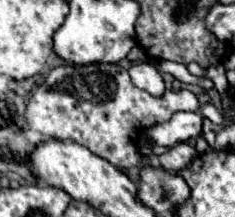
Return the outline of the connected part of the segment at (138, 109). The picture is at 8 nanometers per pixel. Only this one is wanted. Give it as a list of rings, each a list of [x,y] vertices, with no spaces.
[[[60,65],[26,103],[24,131],[38,131],[44,137],[70,139],[88,147],[94,155],[110,161],[118,169],[134,167],[142,161],[136,151],[136,137],[152,125],[168,121],[176,111],[198,111],[200,103],[192,91],[166,89],[162,97],[152,97],[136,89],[128,71],[120,65]]]

